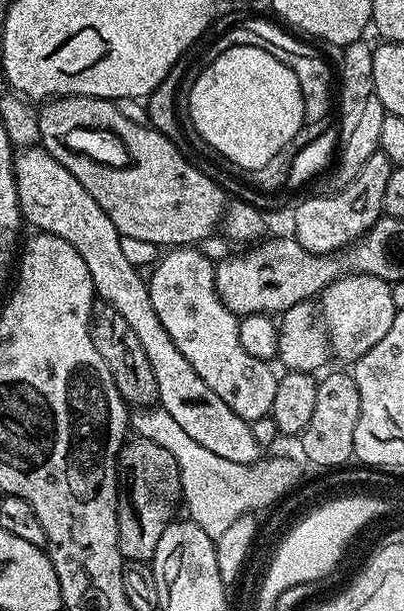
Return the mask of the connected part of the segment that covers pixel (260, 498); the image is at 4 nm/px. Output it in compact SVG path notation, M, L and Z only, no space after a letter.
M158 407L136 408L130 414L129 425L138 436L157 443L157 447L165 447L165 451L169 451L169 455L173 455L173 459L179 468L181 501L184 506L187 504L186 516L195 521L197 527L201 527L201 531L205 531L205 535L209 535L212 539L221 536L232 523L237 523L237 519L254 514L256 512L254 509L264 508L263 510L266 510L268 507L278 505L288 493L300 484L299 465L293 458L271 457L268 461L260 459L251 465L221 459L221 455L213 455L213 451L201 447L201 443L196 443L186 431L181 431L181 427L174 421L173 415L169 415L169 411L164 409Z

